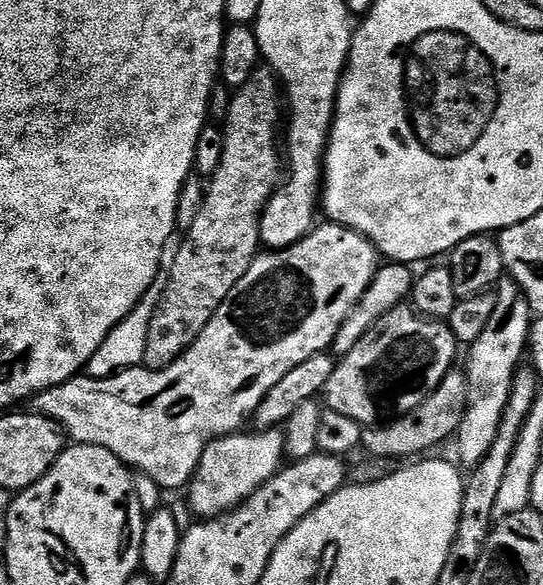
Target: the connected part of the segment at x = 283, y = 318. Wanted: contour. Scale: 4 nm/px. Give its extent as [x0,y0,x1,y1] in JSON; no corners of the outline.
[33,224,381,490]

